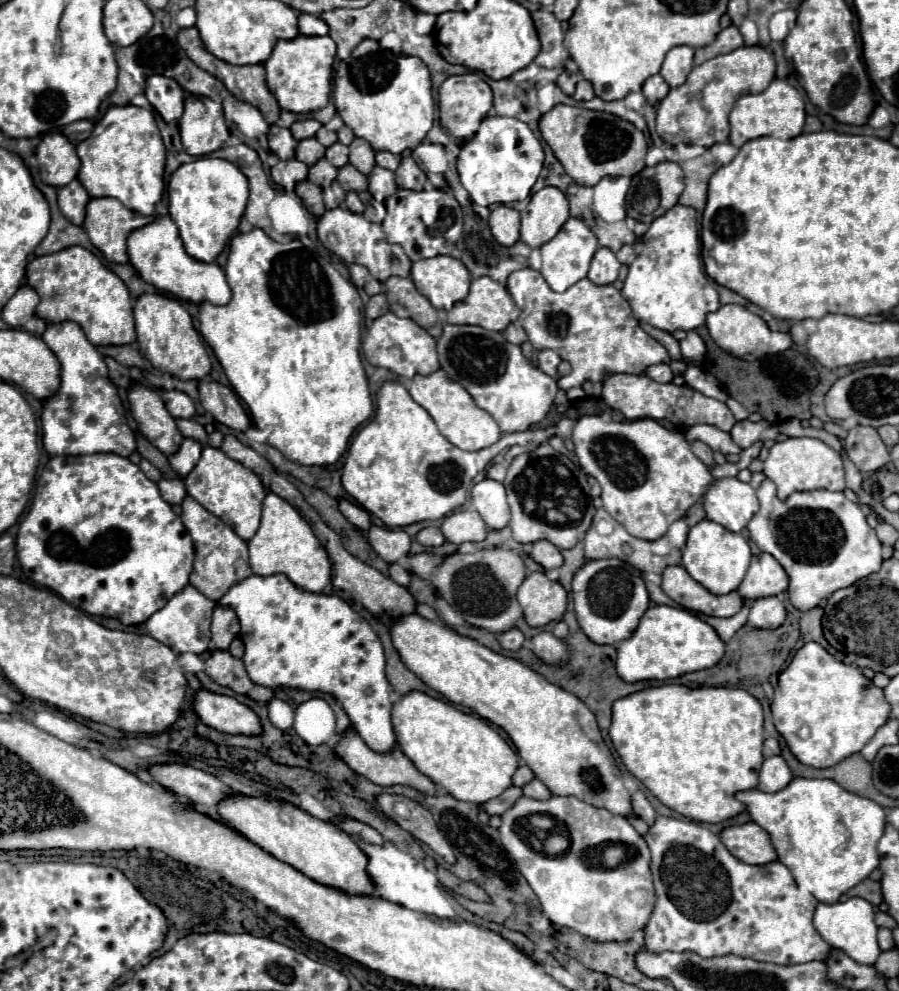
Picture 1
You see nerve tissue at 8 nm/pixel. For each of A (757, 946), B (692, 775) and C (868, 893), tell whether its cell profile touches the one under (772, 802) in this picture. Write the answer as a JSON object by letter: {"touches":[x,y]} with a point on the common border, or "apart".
{"A":{"touches":[796,882]},"B":{"touches":[740,800]},"C":{"touches":[857,884]}}

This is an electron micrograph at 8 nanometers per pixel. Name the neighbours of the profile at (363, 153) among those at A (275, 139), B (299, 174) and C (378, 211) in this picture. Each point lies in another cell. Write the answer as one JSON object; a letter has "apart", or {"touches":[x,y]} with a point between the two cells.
{"A":"apart","B":"apart","C":"apart"}

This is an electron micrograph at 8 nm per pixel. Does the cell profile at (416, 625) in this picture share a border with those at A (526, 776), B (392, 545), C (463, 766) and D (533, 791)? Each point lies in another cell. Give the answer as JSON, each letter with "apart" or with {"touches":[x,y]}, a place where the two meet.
{"A":{"touches":[529,767]},"B":"apart","C":{"touches":[480,717]},"D":{"touches":[545,785]}}

